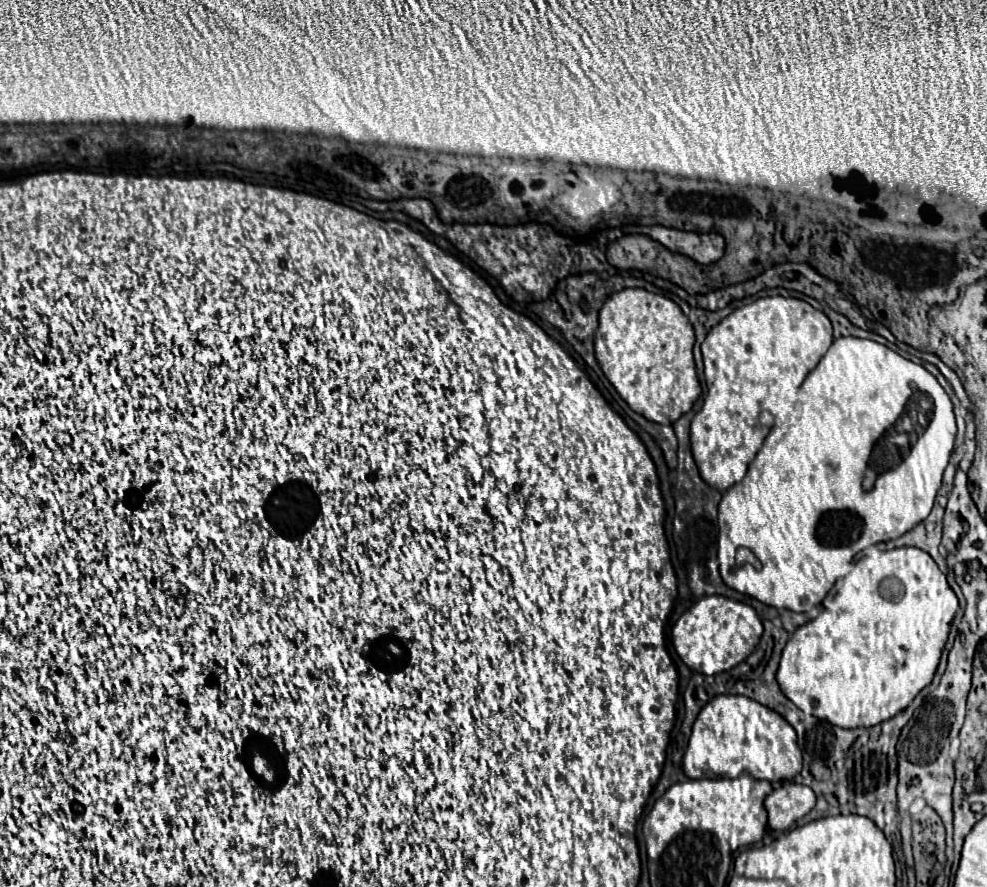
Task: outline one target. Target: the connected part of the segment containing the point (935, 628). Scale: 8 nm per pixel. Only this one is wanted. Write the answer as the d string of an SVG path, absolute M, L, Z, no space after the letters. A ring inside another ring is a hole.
M878 543L878 548L885 551L873 551L869 555L863 555L851 569L851 573L841 581L839 591L833 597L827 597L821 605L819 605L819 615L815 619L811 619L809 623L797 627L797 631L793 633L793 637L787 641L783 655L781 655L781 663L779 663L779 671L777 671L777 681L781 691L795 703L803 713L811 713L813 717L819 720L827 721L831 725L837 727L873 727L881 721L886 721L895 717L899 711L903 711L917 695L923 687L927 687L933 681L933 675L937 671L943 647L947 643L949 637L949 629L951 629L951 621L959 609L959 599L953 593L953 589L947 583L947 577L941 573L941 569L937 567L937 563L931 559L929 553L925 553L923 549L917 547L899 547L899 549L883 549L883 544Z

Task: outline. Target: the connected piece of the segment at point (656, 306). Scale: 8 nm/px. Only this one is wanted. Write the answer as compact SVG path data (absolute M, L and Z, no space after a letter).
M623 289L613 293L599 311L595 357L603 375L635 413L653 423L673 425L701 395L693 343L693 325L679 305L663 295L645 289Z

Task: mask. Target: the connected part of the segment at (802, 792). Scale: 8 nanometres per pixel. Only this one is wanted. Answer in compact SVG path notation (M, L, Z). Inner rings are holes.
M785 781L765 797L765 809L769 813L769 827L773 831L786 831L816 804L816 795L807 785Z

